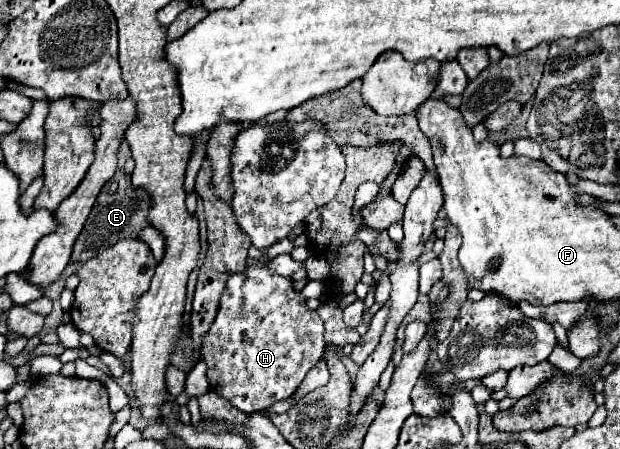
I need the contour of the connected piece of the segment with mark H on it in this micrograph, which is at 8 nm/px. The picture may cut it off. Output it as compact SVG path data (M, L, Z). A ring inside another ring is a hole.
M257 260L257 264L249 266L241 274L233 274L227 280L217 318L209 334L203 338L201 348L211 384L209 388L213 388L223 398L229 398L229 402L243 412L269 408L271 404L295 394L309 368L319 362L325 346L321 318L313 310L309 310L305 298L293 290L293 280L267 272L263 268L265 262L267 260Z

